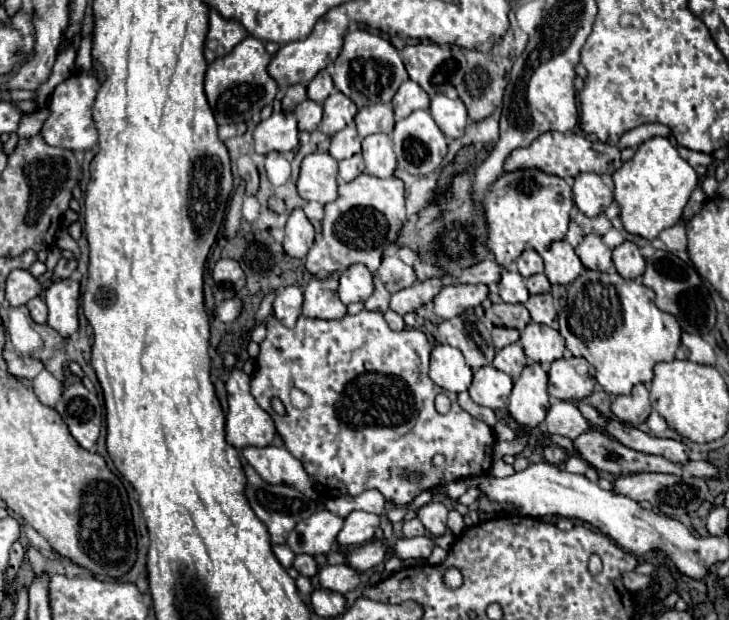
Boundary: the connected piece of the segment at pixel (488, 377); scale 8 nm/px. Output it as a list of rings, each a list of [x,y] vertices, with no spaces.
[[[482,366],[482,370],[474,370],[474,380],[468,392],[476,404],[498,410],[508,404],[512,378],[494,366]]]

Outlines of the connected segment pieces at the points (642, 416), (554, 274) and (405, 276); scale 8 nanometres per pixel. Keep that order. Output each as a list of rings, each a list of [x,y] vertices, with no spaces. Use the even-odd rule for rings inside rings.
[[[644,384],[634,386],[632,394],[628,396],[618,396],[612,402],[612,412],[616,414],[618,420],[630,424],[630,426],[638,426],[642,422],[646,422],[646,418],[652,412],[652,404],[648,398],[648,390]]]
[[[566,240],[554,242],[544,254],[544,264],[546,264],[546,278],[552,284],[572,284],[574,278],[580,276],[580,270],[584,268],[578,254]]]
[[[384,258],[382,266],[378,268],[378,276],[384,282],[388,292],[398,292],[416,282],[416,274],[414,274],[412,266],[404,264],[398,258]]]

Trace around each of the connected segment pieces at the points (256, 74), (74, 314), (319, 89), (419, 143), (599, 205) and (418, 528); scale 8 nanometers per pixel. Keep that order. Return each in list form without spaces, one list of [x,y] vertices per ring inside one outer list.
[[[246,36],[242,42],[234,46],[232,52],[228,52],[222,58],[216,58],[206,72],[206,98],[208,104],[216,116],[218,124],[230,124],[230,122],[246,122],[260,114],[260,110],[270,104],[278,92],[276,80],[268,74],[268,64],[272,56],[266,52],[264,42]]]
[[[70,278],[50,284],[44,292],[48,326],[54,328],[62,338],[68,338],[78,330],[78,298],[80,284]]]
[[[320,70],[308,84],[308,98],[322,104],[334,92],[334,82],[326,70]]]
[[[416,110],[412,112],[408,118],[402,118],[396,122],[396,128],[392,132],[392,140],[394,140],[394,152],[398,158],[398,168],[416,174],[416,176],[426,176],[430,172],[434,172],[448,150],[446,138],[440,132],[440,128],[436,126],[436,122],[432,120],[432,116],[426,110]]]
[[[594,172],[578,174],[572,188],[574,204],[588,218],[600,216],[612,204],[612,190],[602,182],[602,178]]]
[[[416,516],[416,518],[408,520],[408,522],[404,522],[402,534],[404,534],[404,538],[414,538],[414,536],[422,536],[422,534],[426,534],[426,528],[422,526],[422,522],[420,522],[418,516]]]

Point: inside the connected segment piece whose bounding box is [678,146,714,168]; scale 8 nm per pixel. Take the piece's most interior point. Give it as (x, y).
(693, 158)

